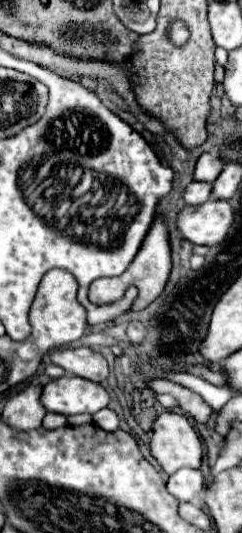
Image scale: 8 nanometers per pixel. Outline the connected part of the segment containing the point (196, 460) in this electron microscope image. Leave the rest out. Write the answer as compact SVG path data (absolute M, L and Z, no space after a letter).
M165 410L151 426L149 452L159 466L173 474L179 468L201 466L201 440L183 414Z

